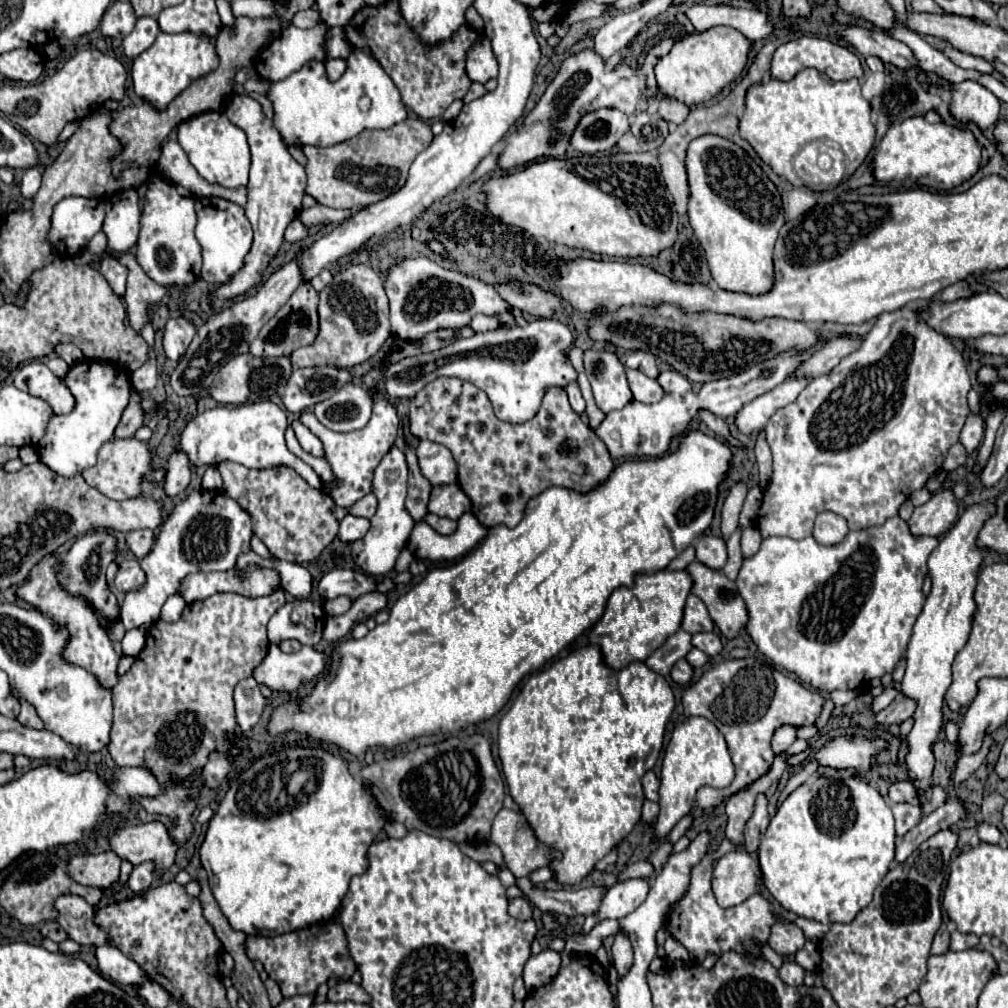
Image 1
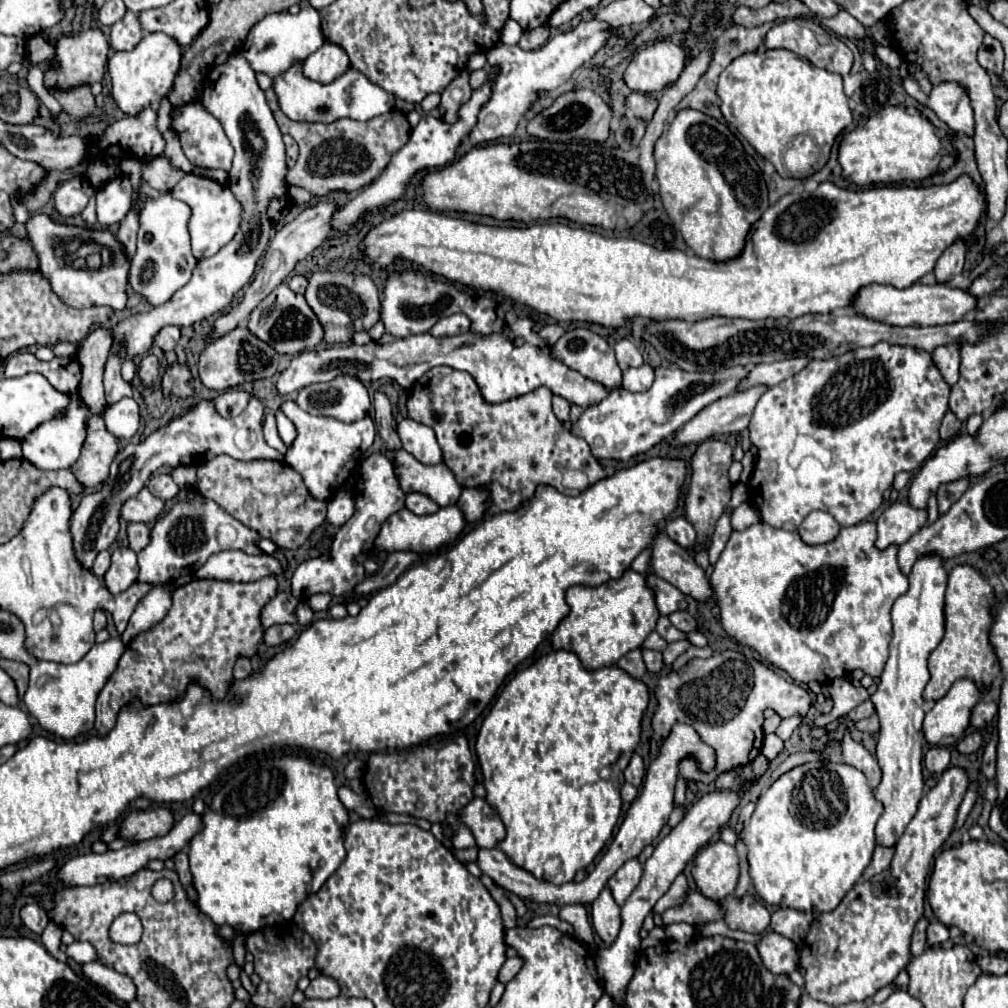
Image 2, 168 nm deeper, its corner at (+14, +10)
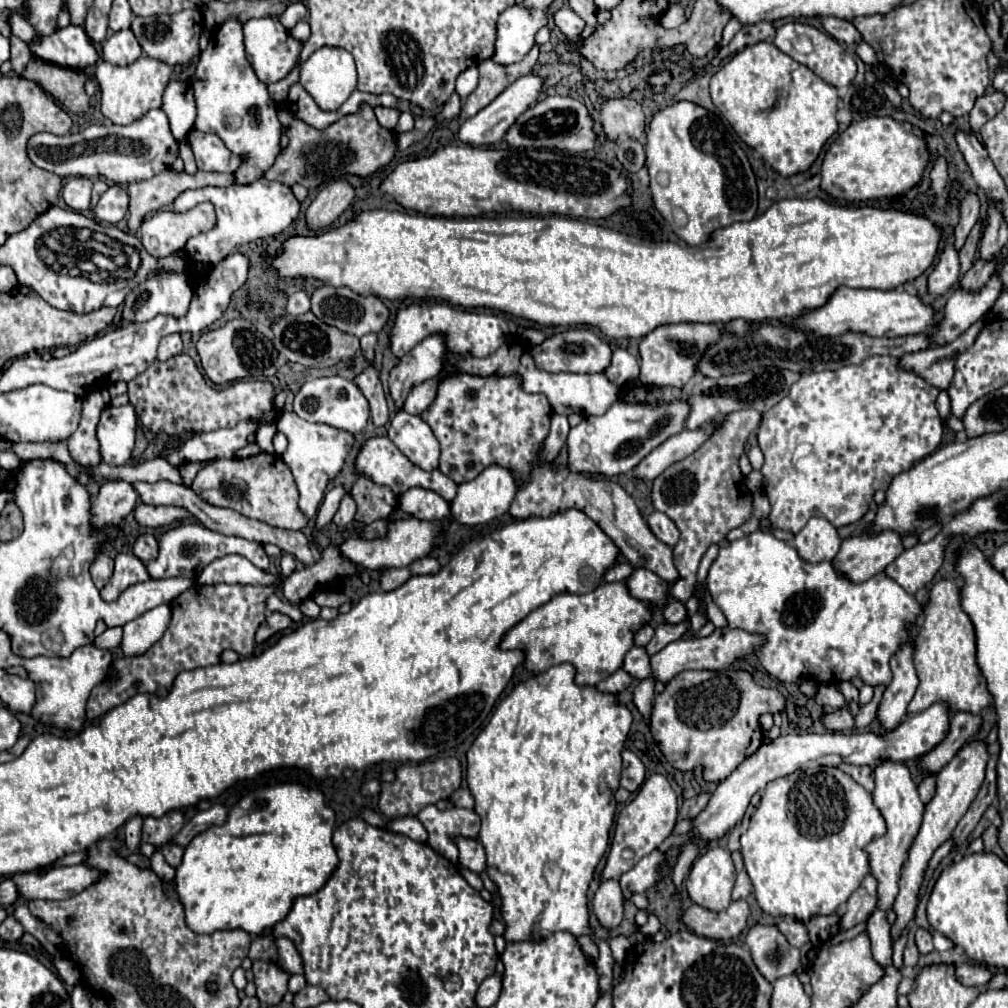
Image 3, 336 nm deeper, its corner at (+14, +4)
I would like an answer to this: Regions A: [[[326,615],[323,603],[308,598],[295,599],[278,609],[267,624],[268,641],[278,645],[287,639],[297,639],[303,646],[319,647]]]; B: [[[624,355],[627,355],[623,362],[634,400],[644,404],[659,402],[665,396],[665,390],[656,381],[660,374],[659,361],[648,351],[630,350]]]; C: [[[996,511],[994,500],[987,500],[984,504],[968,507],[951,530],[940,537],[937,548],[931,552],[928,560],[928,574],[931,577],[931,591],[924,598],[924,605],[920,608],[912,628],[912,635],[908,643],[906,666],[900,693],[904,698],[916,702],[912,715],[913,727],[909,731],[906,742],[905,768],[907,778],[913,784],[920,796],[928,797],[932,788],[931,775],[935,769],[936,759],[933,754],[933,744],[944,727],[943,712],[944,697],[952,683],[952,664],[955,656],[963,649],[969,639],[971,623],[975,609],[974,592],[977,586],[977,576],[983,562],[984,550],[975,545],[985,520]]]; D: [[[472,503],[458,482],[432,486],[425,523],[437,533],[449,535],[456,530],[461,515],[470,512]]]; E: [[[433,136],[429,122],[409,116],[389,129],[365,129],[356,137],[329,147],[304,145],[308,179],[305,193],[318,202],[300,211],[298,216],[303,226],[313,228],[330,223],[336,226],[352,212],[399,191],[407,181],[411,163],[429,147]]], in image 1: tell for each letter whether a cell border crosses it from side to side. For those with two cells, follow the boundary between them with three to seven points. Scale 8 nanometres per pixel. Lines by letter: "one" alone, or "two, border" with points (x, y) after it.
A: one
B: two, border (626, 368), (635, 368), (656, 379)
C: one
D: two, border (428, 512), (447, 516), (456, 522)
E: two, border (317, 202), (332, 208), (348, 209), (351, 212)

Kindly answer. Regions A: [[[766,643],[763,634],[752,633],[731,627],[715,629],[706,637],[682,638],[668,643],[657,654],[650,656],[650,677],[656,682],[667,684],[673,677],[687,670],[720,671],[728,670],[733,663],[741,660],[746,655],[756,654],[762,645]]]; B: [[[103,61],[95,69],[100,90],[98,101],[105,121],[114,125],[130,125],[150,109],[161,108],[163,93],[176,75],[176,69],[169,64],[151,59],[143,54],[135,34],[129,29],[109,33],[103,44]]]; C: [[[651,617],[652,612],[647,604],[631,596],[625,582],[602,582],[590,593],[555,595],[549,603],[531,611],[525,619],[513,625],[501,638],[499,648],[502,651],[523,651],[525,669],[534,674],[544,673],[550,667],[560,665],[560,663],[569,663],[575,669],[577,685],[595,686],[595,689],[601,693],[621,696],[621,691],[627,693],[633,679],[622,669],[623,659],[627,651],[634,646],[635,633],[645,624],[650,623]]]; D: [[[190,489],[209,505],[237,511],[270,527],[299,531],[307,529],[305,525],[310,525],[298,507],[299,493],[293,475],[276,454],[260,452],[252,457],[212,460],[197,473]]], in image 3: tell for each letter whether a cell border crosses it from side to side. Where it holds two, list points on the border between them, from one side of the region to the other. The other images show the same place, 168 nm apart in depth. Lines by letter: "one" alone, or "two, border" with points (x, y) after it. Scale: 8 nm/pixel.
A: one
B: two, border (142, 54), (134, 61), (123, 66), (103, 60)
C: two, border (621, 668), (617, 668), (594, 685)
D: one

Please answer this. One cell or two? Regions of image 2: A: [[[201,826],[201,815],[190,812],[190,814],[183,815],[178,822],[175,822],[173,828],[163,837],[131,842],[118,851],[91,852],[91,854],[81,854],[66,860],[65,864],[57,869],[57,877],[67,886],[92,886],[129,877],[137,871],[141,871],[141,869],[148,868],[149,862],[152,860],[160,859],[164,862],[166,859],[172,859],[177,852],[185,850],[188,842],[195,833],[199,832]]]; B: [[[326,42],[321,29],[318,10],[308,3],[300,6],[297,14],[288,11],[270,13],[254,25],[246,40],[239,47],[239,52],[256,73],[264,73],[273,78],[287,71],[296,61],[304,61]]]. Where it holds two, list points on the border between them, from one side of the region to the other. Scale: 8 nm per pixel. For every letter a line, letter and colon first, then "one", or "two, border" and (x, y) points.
A: one
B: one

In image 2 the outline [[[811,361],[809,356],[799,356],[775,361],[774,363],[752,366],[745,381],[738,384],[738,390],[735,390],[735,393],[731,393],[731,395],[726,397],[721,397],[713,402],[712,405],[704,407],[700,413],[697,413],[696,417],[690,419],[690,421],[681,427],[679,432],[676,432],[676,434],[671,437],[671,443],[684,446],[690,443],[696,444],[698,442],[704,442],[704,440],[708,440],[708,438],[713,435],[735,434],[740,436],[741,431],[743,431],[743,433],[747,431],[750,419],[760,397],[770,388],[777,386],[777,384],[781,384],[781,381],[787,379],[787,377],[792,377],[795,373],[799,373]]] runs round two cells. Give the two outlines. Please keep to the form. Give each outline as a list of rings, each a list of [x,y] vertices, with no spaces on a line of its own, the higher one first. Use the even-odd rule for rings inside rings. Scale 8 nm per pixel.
[[[809,356],[786,358],[785,360],[765,363],[750,368],[745,381],[738,384],[738,390],[752,388],[752,386],[765,384],[770,388],[781,384],[781,381],[799,373],[812,360]]]
[[[759,384],[752,386],[752,388],[745,388],[740,391],[735,390],[735,393],[717,399],[712,405],[707,405],[700,413],[697,413],[696,417],[693,417],[693,419],[685,423],[685,425],[681,427],[681,430],[671,437],[671,443],[678,446],[684,446],[690,443],[696,444],[698,442],[704,442],[704,440],[708,440],[708,438],[713,435],[735,434],[740,436],[741,431],[743,431],[743,433],[747,431],[750,419],[760,397],[769,389],[769,386]]]

